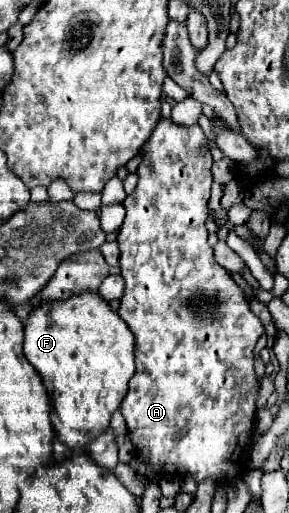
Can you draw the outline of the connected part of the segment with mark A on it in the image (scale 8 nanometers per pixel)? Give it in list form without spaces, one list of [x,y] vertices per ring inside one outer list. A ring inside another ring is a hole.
[[[160,118],[160,126],[156,126],[148,146],[142,150],[144,158],[136,172],[138,186],[124,200],[126,220],[120,228],[118,244],[126,290],[118,314],[136,338],[136,372],[130,378],[120,412],[138,460],[154,466],[164,476],[192,476],[196,484],[208,478],[228,484],[248,468],[256,400],[262,384],[262,378],[254,372],[252,352],[264,334],[264,326],[250,310],[232,274],[214,260],[214,250],[208,244],[204,224],[208,218],[213,158],[204,142],[200,126],[178,126],[170,118]],[[180,432],[184,434],[176,440]]]

